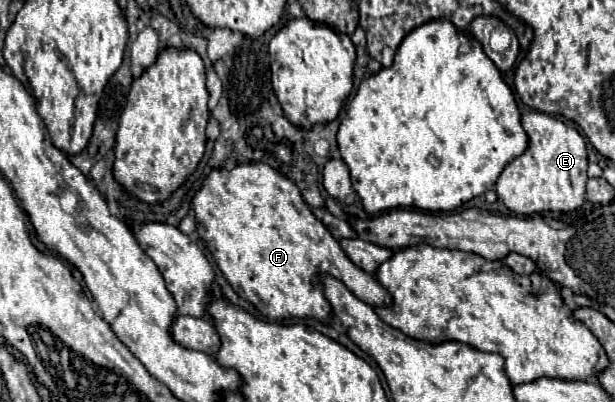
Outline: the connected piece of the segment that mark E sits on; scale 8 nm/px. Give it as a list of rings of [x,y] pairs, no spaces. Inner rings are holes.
[[[535,110],[523,114],[521,124],[529,136],[529,146],[501,172],[495,184],[499,200],[515,214],[577,210],[585,202],[587,182],[587,148],[583,136],[575,126]]]

